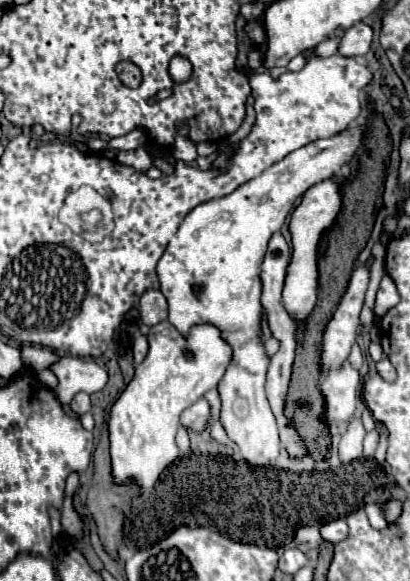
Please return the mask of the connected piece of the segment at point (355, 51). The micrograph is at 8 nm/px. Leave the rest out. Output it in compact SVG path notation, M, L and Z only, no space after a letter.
M356 23L354 27L350 27L342 41L340 41L340 55L344 57L362 57L368 53L370 45L372 45L372 37L374 37L374 29L366 23Z

